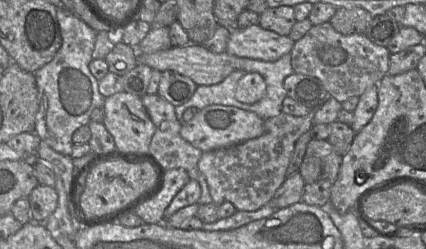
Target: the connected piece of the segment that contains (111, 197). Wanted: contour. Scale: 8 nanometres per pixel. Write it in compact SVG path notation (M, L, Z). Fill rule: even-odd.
M109 160L95 166L85 177L80 202L87 216L100 218L121 213L155 192L161 182L159 170L151 164Z

